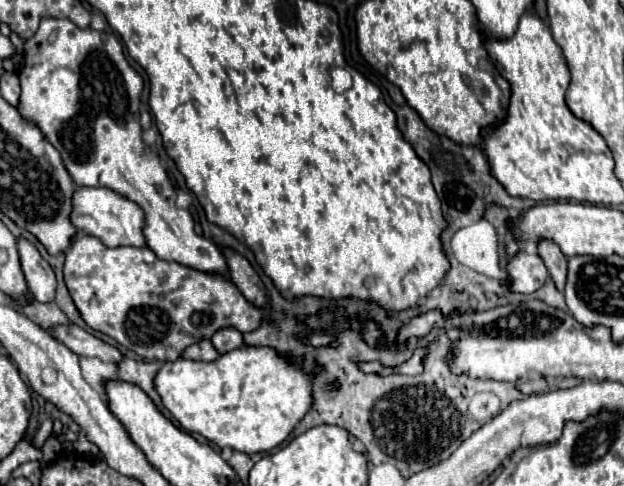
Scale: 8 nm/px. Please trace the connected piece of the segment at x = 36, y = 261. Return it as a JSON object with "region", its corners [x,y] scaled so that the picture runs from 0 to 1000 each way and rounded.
{"region":[[[29,490],[29,519],[35,539],[35,560],[45,580],[45,597],[61,621],[77,621],[87,613],[90,601],[90,568],[80,543],[64,527],[58,506],[42,494]]]}

